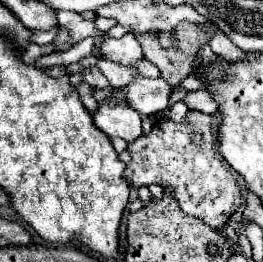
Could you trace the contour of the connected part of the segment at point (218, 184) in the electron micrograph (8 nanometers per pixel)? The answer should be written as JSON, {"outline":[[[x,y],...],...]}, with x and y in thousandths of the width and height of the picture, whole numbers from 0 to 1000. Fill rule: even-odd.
{"outline":[[[753,424],[715,431],[715,469],[662,469],[646,454],[593,462],[570,508],[487,553],[502,607],[479,630],[471,683],[510,714],[555,714],[570,698],[654,714],[707,821],[753,828],[783,859],[837,874],[897,813],[897,798],[920,782],[928,760],[890,660],[814,561],[806,469],[814,469],[806,439],[776,439]],[[730,500],[760,500],[776,515],[768,553],[730,553],[722,538]]]}

